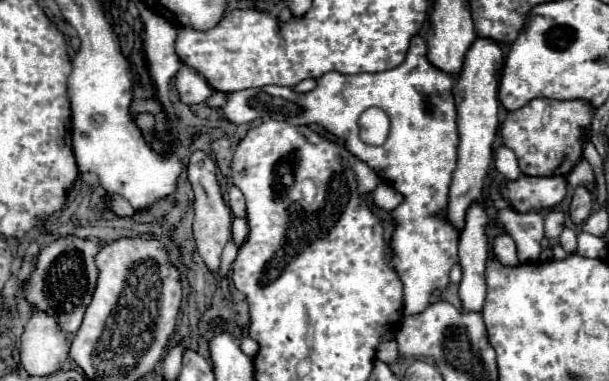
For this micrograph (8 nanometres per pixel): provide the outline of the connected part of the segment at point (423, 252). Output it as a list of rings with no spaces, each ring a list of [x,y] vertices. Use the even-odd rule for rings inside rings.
[[[414,35],[404,63],[394,69],[362,75],[338,75],[338,71],[330,71],[308,93],[294,93],[290,87],[276,85],[236,91],[228,95],[228,103],[222,107],[224,117],[232,123],[250,123],[254,119],[276,119],[294,125],[316,123],[334,137],[342,137],[354,157],[372,167],[386,185],[404,197],[392,211],[392,257],[388,259],[404,285],[404,313],[424,311],[432,289],[448,289],[448,273],[458,263],[460,235],[454,235],[454,227],[444,217],[458,149],[454,97],[442,97],[442,93],[452,91],[452,83],[450,75],[442,75],[442,71],[434,71],[426,63],[426,41]],[[426,99],[430,99],[430,111],[426,111]],[[370,107],[378,107],[390,117],[390,133],[380,147],[366,145],[358,135],[358,119]]]

